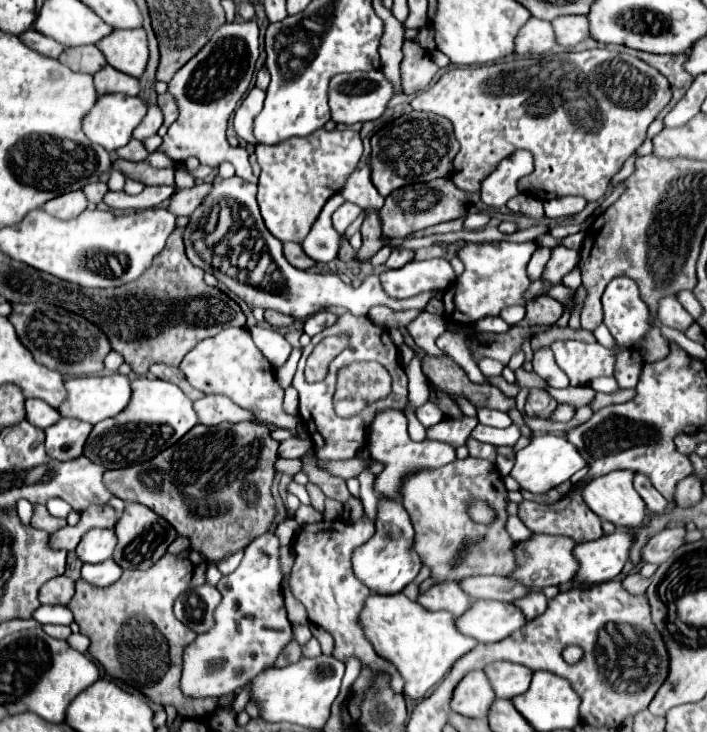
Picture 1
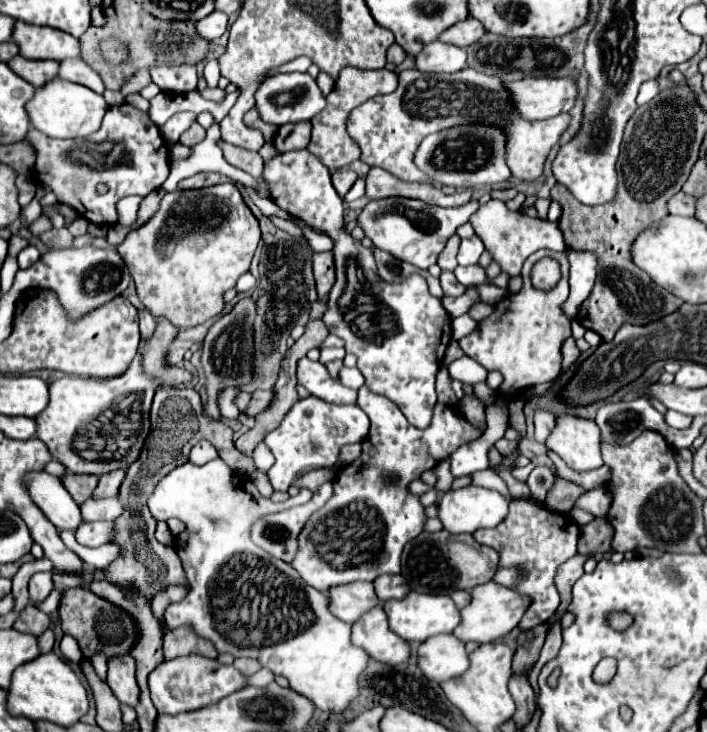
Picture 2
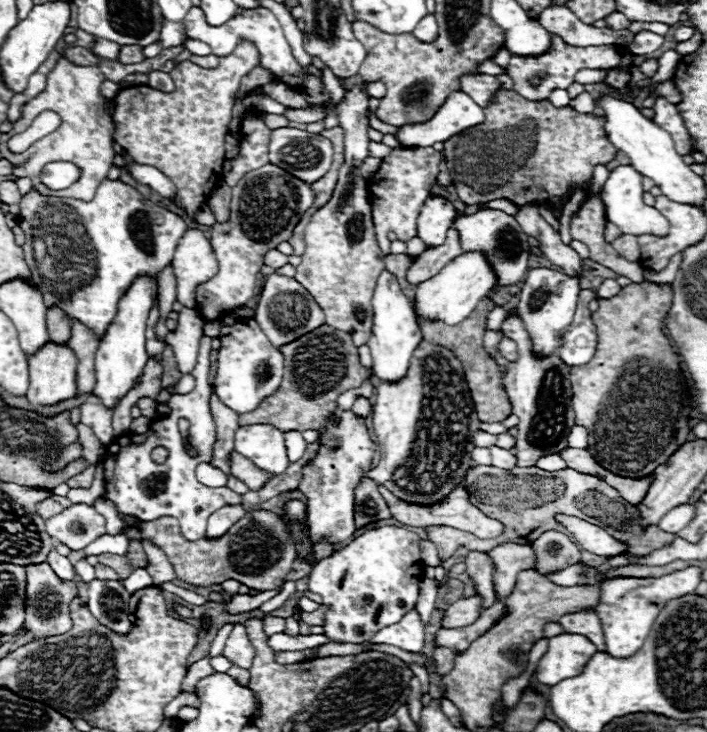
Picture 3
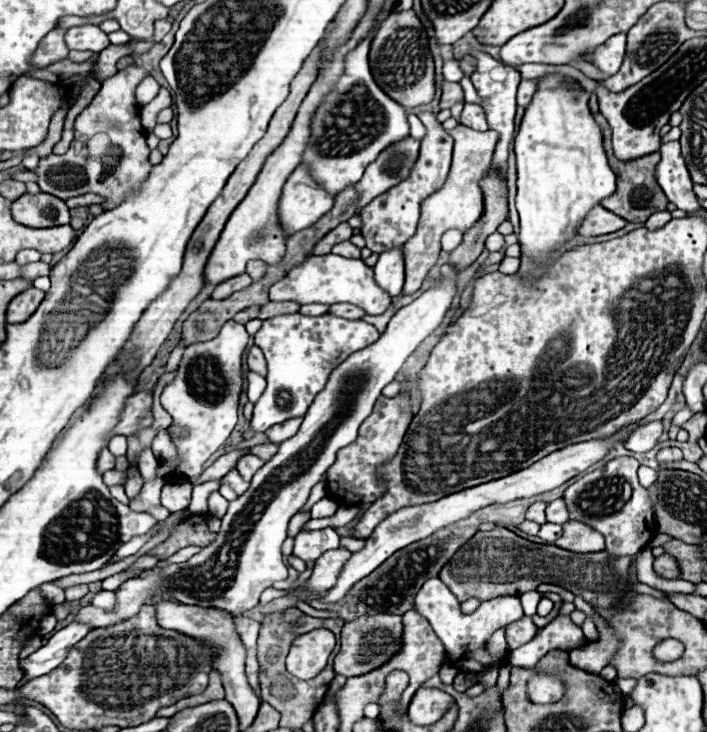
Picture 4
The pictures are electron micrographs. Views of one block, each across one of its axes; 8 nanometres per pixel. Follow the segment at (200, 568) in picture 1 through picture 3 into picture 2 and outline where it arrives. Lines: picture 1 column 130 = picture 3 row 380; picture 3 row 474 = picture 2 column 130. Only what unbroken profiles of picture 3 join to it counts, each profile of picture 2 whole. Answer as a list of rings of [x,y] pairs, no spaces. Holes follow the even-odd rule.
[[[82,586],[62,590],[58,614],[60,614],[60,624],[62,624],[64,634],[70,634],[78,640],[82,654],[86,658],[94,656],[98,650],[104,650],[106,656],[126,654],[130,650],[130,646],[134,646],[136,636],[138,636],[132,618],[124,610],[116,608],[114,604],[106,602],[104,598],[98,598],[88,588],[82,588]]]

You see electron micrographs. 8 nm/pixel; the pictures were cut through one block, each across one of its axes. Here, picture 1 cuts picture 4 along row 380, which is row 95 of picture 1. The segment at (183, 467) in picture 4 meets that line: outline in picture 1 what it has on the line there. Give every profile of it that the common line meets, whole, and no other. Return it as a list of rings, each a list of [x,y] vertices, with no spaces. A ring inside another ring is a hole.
[[[242,22],[242,24],[224,24],[220,26],[210,42],[188,60],[168,82],[168,92],[174,96],[178,104],[178,120],[168,128],[158,152],[166,154],[174,162],[184,162],[188,156],[196,156],[200,164],[218,166],[228,160],[236,168],[236,176],[246,182],[256,184],[256,176],[252,174],[248,152],[242,146],[232,148],[226,142],[226,126],[230,114],[236,110],[240,98],[250,86],[254,66],[258,58],[258,24]]]

